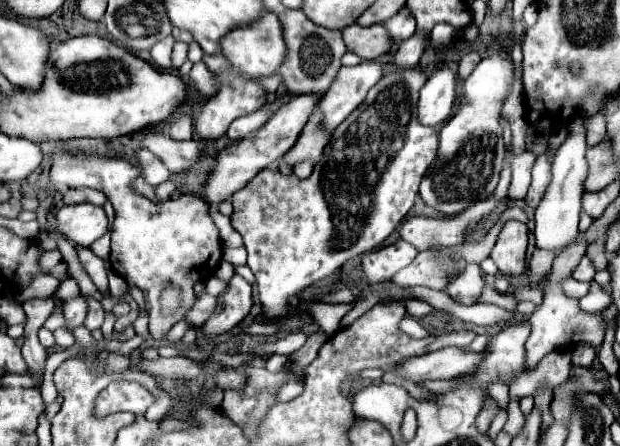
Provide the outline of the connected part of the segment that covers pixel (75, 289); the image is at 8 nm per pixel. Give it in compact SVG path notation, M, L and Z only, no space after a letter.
M73 277L65 279L63 283L59 283L59 287L57 287L57 291L55 291L55 297L59 297L61 301L65 301L65 299L71 299L71 297L75 297L79 294L80 288Z

